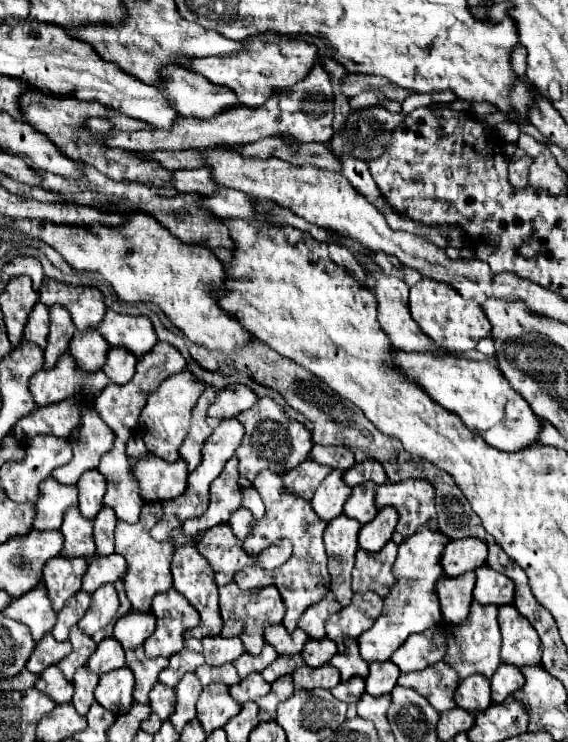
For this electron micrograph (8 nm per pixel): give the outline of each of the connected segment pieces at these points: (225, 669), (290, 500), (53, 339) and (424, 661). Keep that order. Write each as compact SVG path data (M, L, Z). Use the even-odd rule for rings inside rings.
M232 663L220 665L220 667L212 667L210 671L212 671L214 681L222 681L222 683L226 683L226 685L234 685L234 683L240 681L240 677L238 677L238 673L236 673L236 669L234 669Z
M260 473L260 477L256 477L256 481L250 481L252 489L256 489L266 505L266 515L262 519L256 519L252 523L252 533L248 535L248 539L244 539L244 547L250 555L260 553L264 547L268 547L272 541L268 539L268 535L272 539L290 539L294 543L294 553L292 557L282 565L276 567L272 571L260 569L260 567L244 567L240 573L236 573L234 581L238 583L240 589L254 589L254 585L276 585L280 589L280 595L284 599L286 605L286 617L284 617L284 627L286 629L296 629L300 615L314 603L318 603L330 589L330 577L328 577L328 569L326 569L326 551L324 551L324 543L322 543L322 533L326 529L326 521L320 521L320 517L316 517L316 511L312 509L310 501L304 501L302 497L296 497L294 493L288 493L288 489L284 489L282 477L276 477L276 473ZM268 517L276 517L274 527L270 527L268 533Z
M62 305L50 307L50 335L48 345L44 349L44 369L52 369L60 355L68 351L68 343L72 339L72 333L76 331L76 325L72 325L72 317L68 317L68 309Z
M432 627L424 633L414 633L412 637L408 637L408 641L400 649L396 649L392 661L400 667L402 673L418 671L442 661L446 649L448 643L444 631L440 631L440 627Z

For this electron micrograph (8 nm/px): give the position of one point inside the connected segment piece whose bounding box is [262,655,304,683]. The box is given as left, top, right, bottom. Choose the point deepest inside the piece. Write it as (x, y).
(284, 665)

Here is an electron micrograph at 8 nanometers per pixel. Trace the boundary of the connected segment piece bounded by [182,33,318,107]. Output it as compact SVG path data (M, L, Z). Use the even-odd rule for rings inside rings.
M258 33L258 35L252 35L252 37L248 37L244 41L244 49L242 51L228 53L224 57L202 57L202 61L188 61L188 65L182 65L182 67L188 67L188 69L204 75L208 81L212 81L216 85L226 85L228 89L232 89L236 93L236 97L238 97L238 101L242 105L258 107L264 101L268 101L268 97L272 95L270 83L296 83L296 81L304 79L310 73L310 69L314 67L316 61L318 61L316 45L300 41L300 37L278 35L278 33Z

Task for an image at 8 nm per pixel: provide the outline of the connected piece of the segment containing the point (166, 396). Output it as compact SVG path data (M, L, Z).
M184 369L184 371L168 377L168 381L164 381L152 395L148 395L148 403L140 413L136 431L140 431L148 451L152 455L156 455L168 463L178 459L178 447L190 429L190 411L196 405L196 401L204 389L206 389L206 385L196 381L192 371Z

